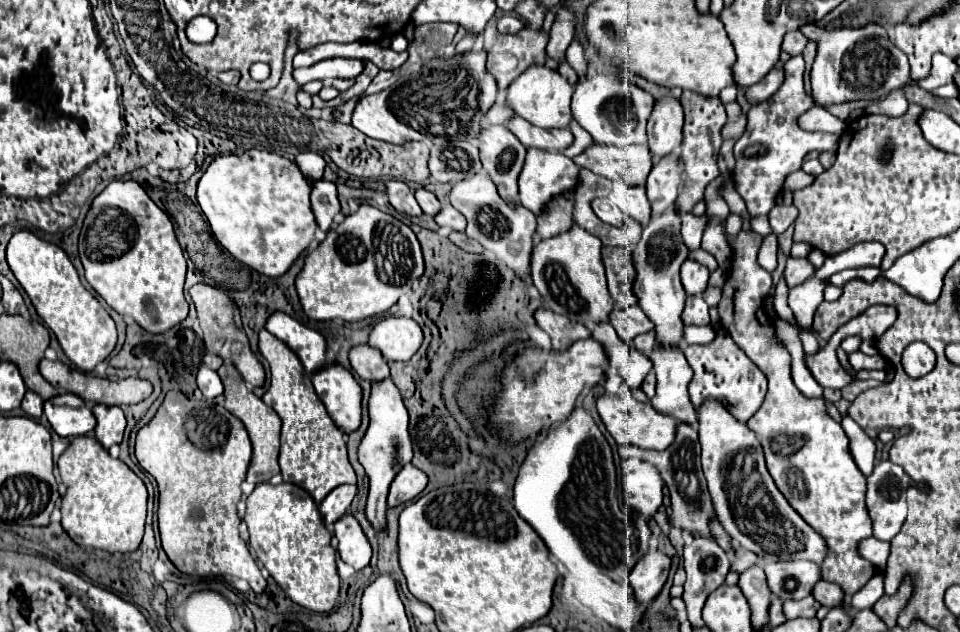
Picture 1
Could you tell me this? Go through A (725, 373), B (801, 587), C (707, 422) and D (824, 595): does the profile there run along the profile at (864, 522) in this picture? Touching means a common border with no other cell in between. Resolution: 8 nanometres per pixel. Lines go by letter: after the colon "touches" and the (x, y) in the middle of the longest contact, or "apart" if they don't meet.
A: touches (752, 363)
B: touches (820, 571)
C: touches (784, 496)
D: touches (838, 585)

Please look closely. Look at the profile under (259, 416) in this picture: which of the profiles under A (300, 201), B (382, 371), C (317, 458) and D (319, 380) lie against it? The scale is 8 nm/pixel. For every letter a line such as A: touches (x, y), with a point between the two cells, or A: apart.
A: apart
B: apart
C: touches (280, 430)
D: apart

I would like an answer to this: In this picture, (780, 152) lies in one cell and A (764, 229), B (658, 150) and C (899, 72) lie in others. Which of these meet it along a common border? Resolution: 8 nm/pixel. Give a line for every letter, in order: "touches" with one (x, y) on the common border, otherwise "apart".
A: touches (759, 214)
B: apart
C: touches (813, 98)

